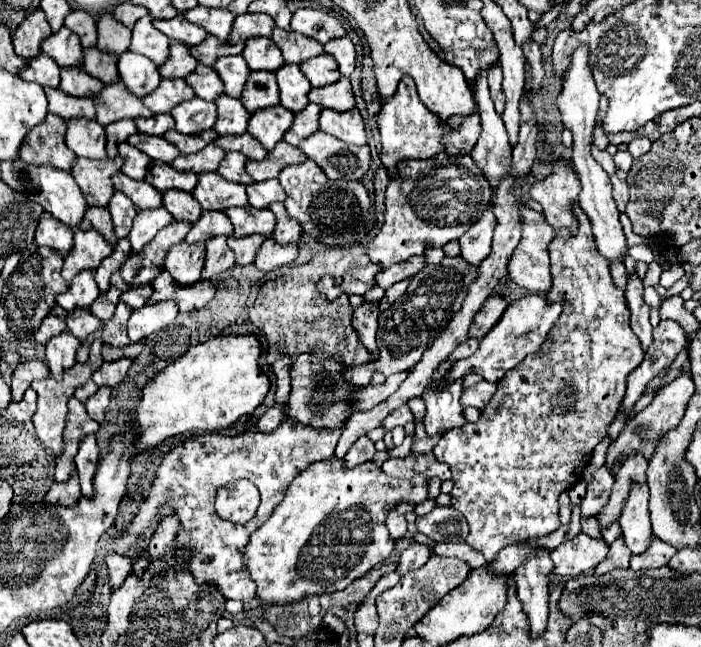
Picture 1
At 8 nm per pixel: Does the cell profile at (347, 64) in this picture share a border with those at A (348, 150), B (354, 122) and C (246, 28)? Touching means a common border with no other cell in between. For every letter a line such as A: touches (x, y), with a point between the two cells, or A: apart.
A: apart
B: apart
C: apart

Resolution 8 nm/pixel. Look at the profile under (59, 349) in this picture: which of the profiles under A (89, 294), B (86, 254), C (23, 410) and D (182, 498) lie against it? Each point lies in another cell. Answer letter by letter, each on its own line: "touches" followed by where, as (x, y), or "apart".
A: apart
B: apart
C: apart
D: apart

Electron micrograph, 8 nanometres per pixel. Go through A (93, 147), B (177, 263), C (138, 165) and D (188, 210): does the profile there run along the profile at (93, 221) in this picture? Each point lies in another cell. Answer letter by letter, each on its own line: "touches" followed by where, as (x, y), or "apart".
A: apart
B: apart
C: apart
D: apart

